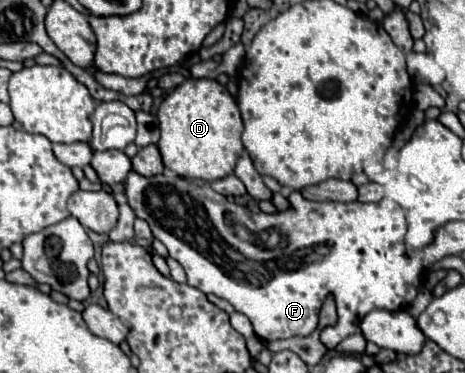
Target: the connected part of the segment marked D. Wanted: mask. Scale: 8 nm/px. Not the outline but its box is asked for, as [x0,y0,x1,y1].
[158,78,244,182]

